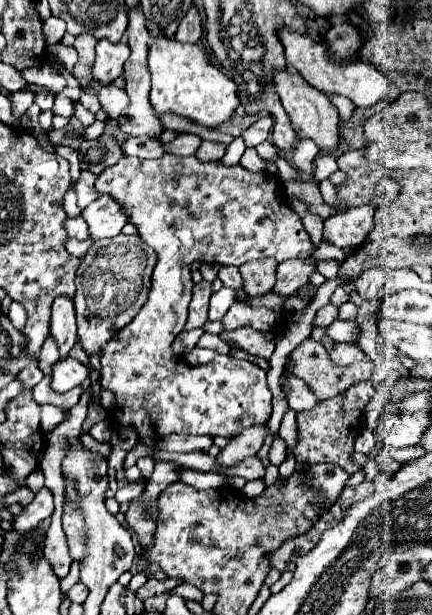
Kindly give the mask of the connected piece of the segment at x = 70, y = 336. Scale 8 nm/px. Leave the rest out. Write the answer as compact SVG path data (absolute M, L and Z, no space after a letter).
M60 297L52 305L52 319L50 319L50 333L58 341L62 359L68 357L68 351L76 343L76 311L74 303L68 297Z

